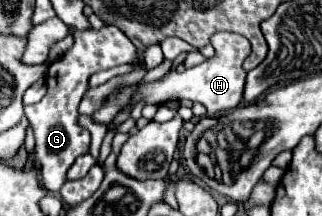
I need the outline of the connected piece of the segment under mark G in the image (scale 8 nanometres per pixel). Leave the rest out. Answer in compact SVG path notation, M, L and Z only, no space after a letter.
M106 25L96 30L77 30L73 34L75 44L65 52L63 58L55 60L47 70L47 94L41 102L33 106L25 106L25 116L31 122L33 134L35 134L35 154L33 160L41 164L41 186L47 192L59 192L59 188L67 180L67 170L75 162L77 156L89 152L89 130L77 126L77 106L87 92L89 76L99 70L107 70L119 64L127 64L135 60L135 46L133 42L119 32L119 28L113 25Z

